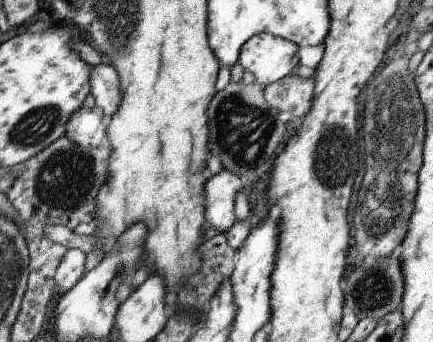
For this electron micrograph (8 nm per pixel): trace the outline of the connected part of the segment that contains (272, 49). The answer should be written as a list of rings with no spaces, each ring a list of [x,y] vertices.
[[[262,33],[241,46],[238,64],[244,71],[253,73],[254,82],[265,88],[295,71],[299,63],[298,51],[297,44]]]

